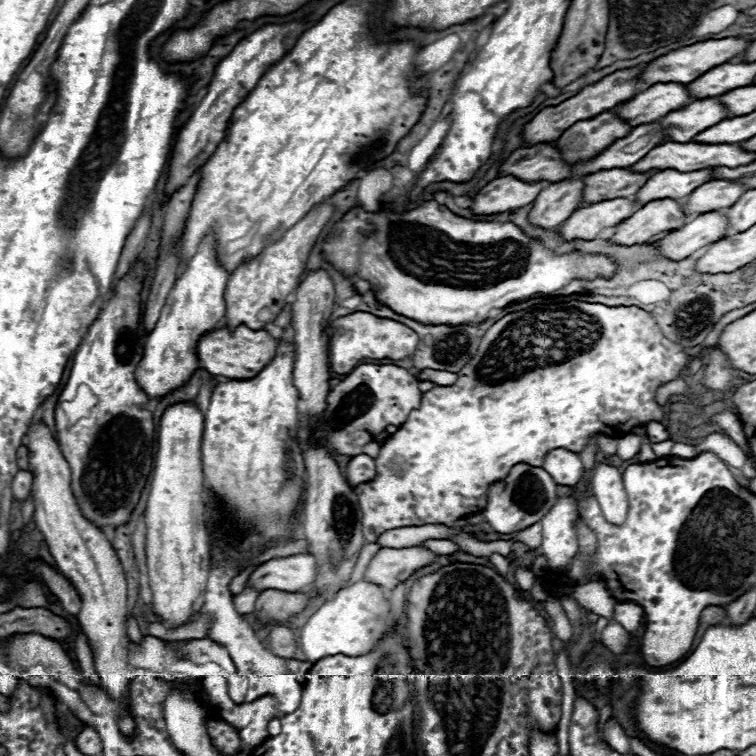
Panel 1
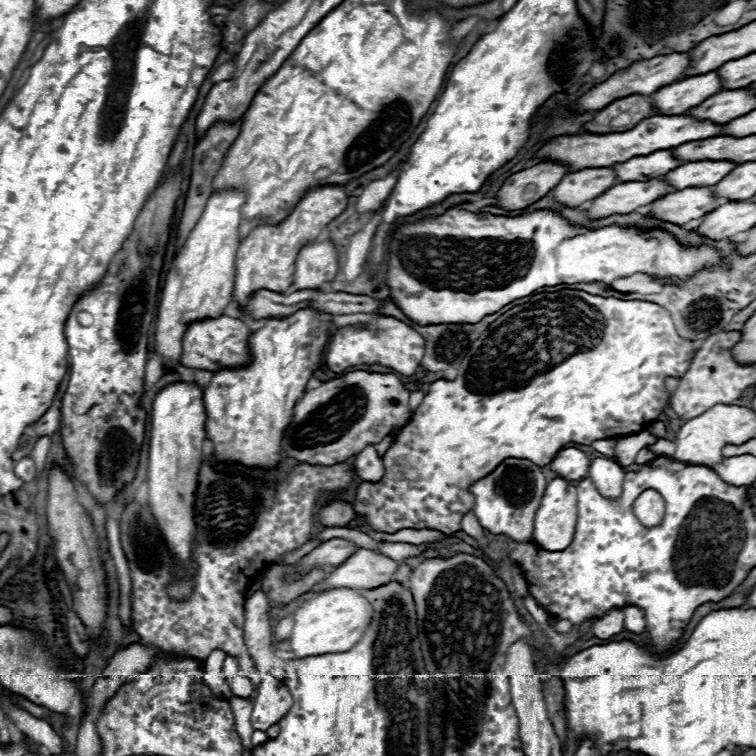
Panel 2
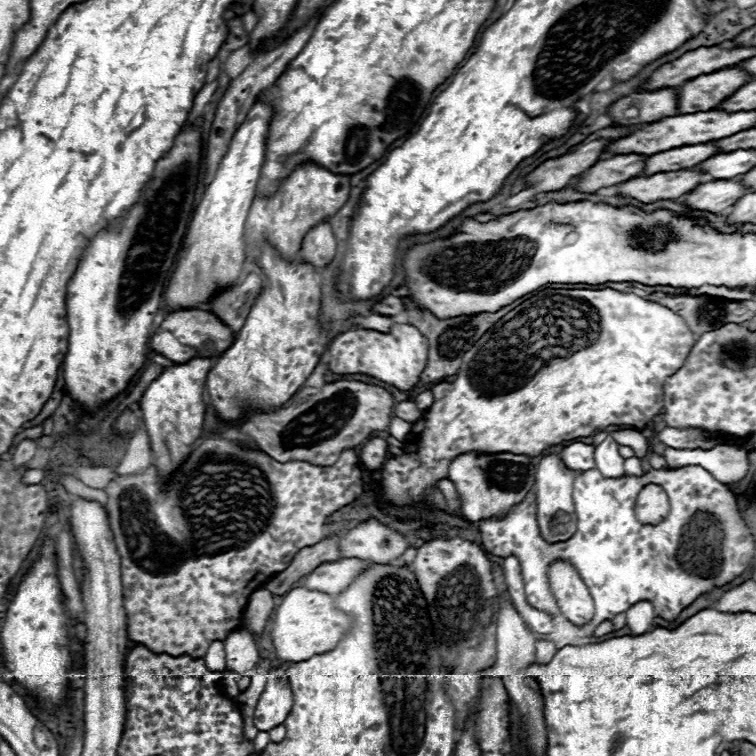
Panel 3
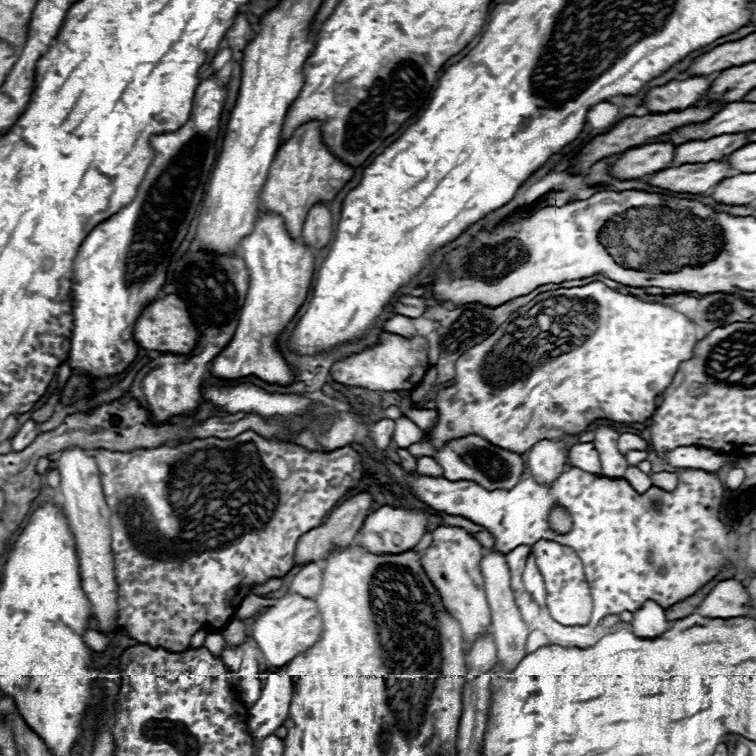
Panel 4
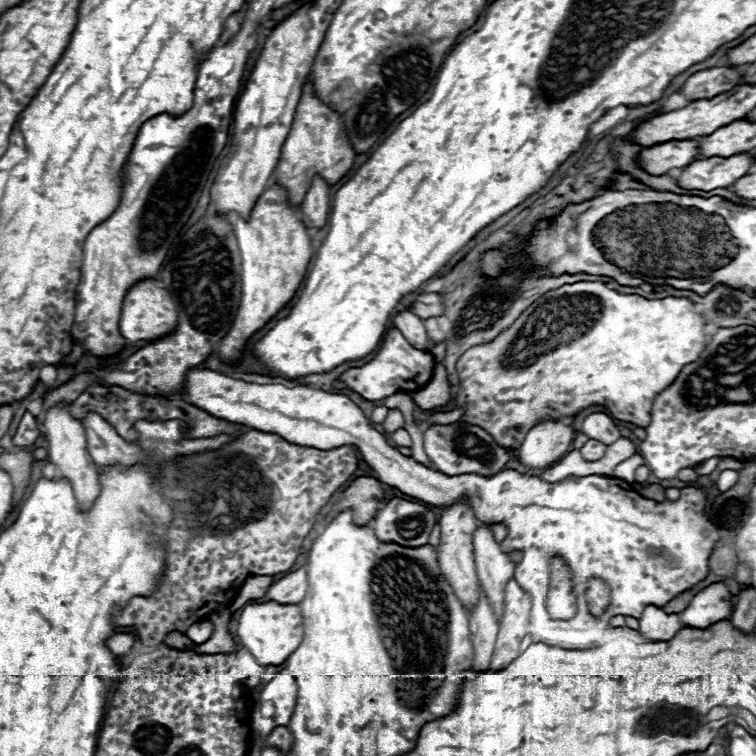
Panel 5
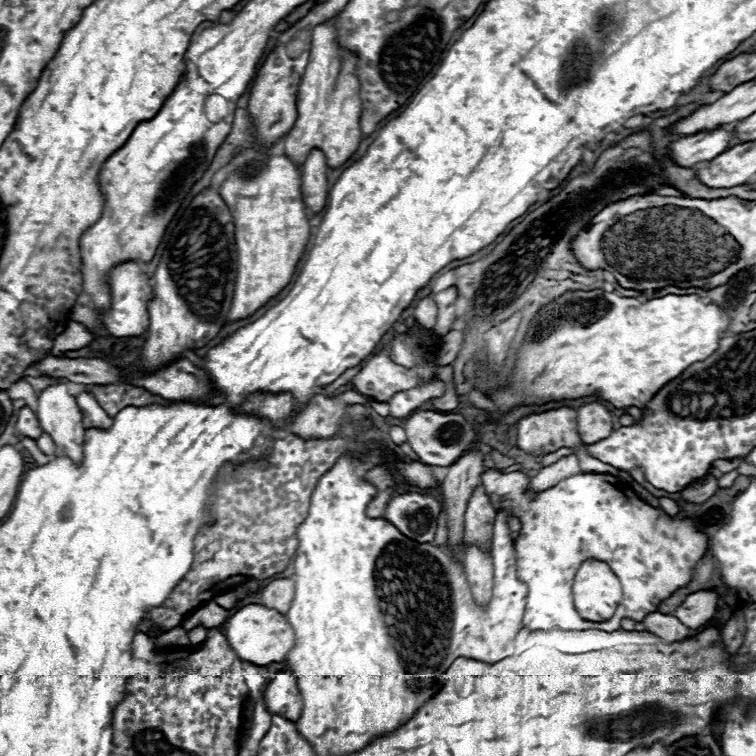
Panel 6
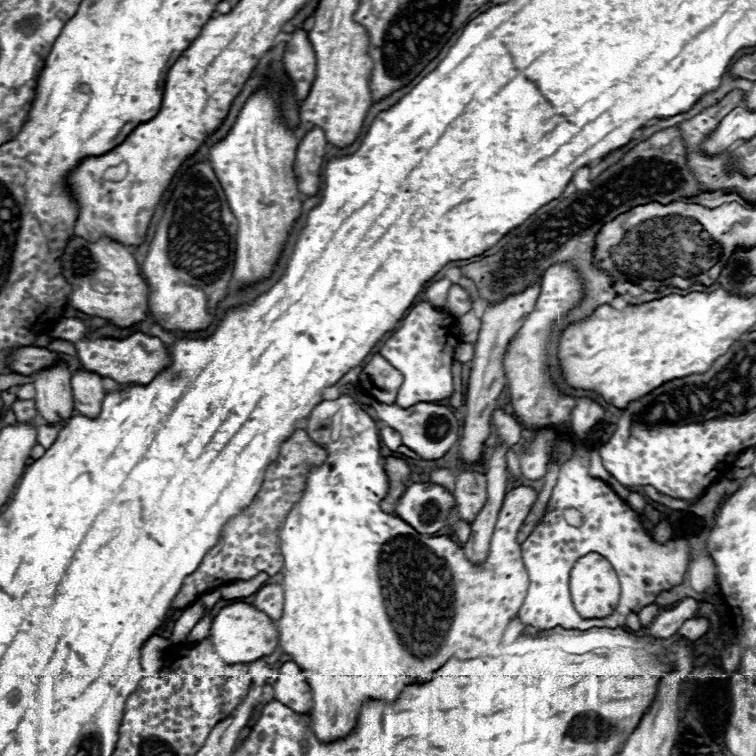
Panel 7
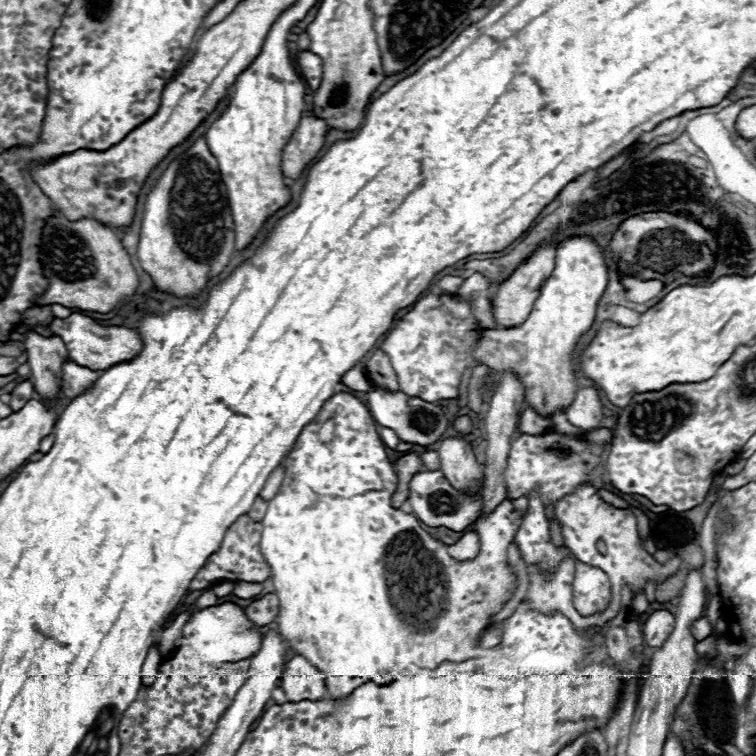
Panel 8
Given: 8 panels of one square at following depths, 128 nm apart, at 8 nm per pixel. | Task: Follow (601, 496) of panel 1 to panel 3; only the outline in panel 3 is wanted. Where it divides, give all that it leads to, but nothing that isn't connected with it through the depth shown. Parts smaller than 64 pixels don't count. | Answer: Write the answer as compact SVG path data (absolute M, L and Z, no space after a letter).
M610 436L602 444L596 446L594 464L596 464L596 470L604 478L622 478L626 474L624 472L624 458L618 452L618 444Z

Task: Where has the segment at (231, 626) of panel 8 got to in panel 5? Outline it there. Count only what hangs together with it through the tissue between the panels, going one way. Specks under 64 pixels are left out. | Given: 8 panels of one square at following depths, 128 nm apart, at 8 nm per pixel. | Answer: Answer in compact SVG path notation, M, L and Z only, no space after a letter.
M252 604L246 606L238 618L236 638L246 646L260 666L280 666L304 640L304 618L298 604Z

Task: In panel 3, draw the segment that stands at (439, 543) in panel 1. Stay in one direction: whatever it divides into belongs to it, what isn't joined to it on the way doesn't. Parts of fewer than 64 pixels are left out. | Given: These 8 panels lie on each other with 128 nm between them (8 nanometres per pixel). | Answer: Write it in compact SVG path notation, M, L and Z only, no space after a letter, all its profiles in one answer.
M370 520L360 522L354 530L342 534L340 538L340 556L342 558L360 558L376 564L384 564L402 556L408 548L404 536L392 528Z

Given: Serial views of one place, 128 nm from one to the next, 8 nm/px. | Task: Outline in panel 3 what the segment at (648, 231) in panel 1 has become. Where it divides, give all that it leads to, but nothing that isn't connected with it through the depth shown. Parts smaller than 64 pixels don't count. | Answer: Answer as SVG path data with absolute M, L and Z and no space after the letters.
M738 178L732 180L714 180L698 184L692 192L684 194L684 206L690 210L706 210L720 214L722 210L730 208L738 198L742 198L748 190L742 186Z

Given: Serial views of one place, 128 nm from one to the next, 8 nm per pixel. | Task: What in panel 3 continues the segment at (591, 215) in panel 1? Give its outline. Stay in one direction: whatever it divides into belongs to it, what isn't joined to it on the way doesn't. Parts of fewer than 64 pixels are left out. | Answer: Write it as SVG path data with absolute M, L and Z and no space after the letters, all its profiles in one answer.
M678 170L678 172L658 172L654 176L638 176L622 184L618 190L624 198L634 198L644 204L656 200L672 200L690 190L694 190L700 182L708 180L698 170Z

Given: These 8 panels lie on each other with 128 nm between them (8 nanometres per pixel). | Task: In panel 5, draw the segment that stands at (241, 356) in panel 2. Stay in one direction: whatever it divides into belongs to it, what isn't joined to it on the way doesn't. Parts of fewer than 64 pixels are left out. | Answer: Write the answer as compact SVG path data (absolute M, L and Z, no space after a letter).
M142 280L138 282L124 300L122 316L120 316L120 334L130 340L158 340L160 336L166 336L178 328L178 310L172 302L172 296L168 296L168 290L160 288L156 280Z

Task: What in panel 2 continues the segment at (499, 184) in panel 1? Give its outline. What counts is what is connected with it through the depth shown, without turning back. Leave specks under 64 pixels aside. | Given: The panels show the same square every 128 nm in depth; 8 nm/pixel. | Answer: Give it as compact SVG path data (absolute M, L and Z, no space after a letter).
M540 162L532 168L512 174L496 194L496 206L504 210L522 210L544 198L570 170L562 164Z

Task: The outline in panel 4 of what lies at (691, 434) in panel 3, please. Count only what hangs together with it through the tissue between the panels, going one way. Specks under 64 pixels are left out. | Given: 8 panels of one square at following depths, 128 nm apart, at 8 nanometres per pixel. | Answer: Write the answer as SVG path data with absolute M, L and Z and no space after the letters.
M620 434L620 438L618 438L618 448L620 448L620 452L626 456L626 452L628 450L646 450L648 448L648 440L644 440L644 438L640 438L640 436L636 436L636 434Z

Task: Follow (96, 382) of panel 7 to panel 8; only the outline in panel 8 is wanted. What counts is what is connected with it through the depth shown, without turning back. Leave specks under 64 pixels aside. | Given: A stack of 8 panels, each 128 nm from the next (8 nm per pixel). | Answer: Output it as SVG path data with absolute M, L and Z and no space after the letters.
M74 362L64 364L64 376L62 376L62 392L68 400L80 396L84 390L88 390L96 380L100 378L100 372L78 366Z

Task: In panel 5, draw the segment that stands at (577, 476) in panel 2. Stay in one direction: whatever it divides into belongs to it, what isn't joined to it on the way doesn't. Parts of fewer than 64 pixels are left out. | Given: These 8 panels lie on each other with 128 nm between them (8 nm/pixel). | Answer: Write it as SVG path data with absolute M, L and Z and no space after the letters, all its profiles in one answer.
M588 440L588 442L580 448L582 458L588 460L588 462L596 462L596 460L600 460L600 458L604 456L604 452L606 452L606 446L600 444L598 440Z

